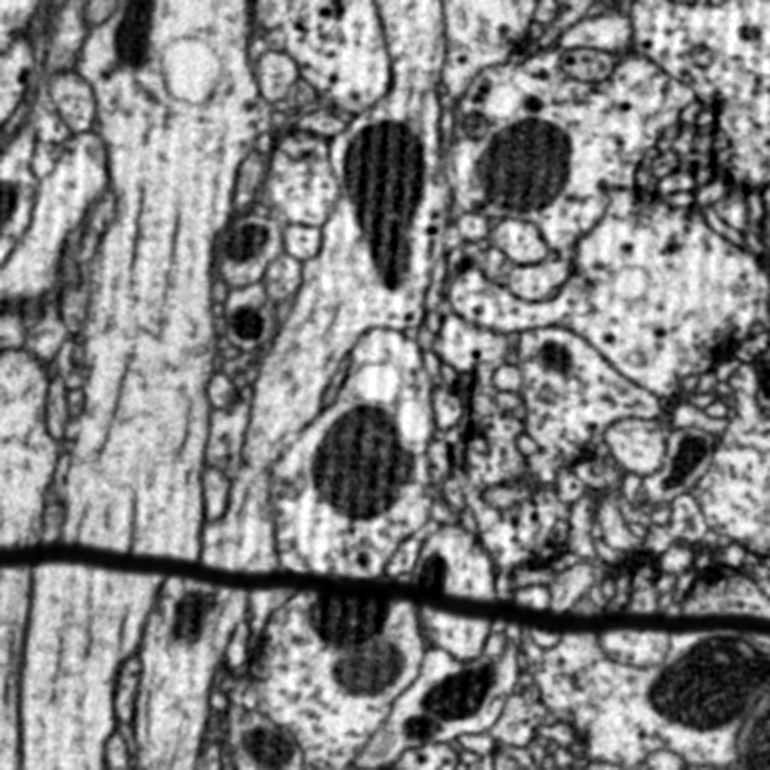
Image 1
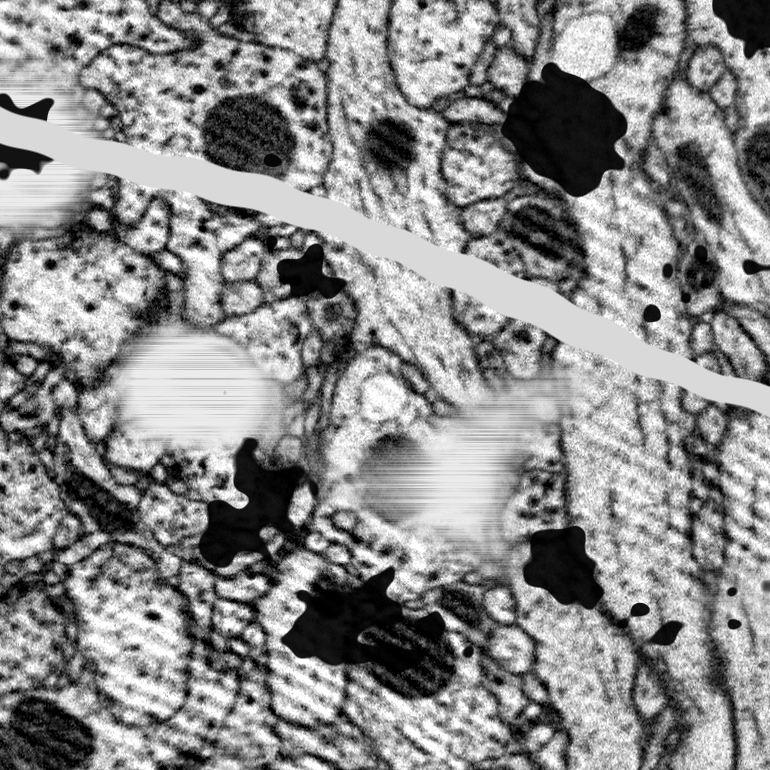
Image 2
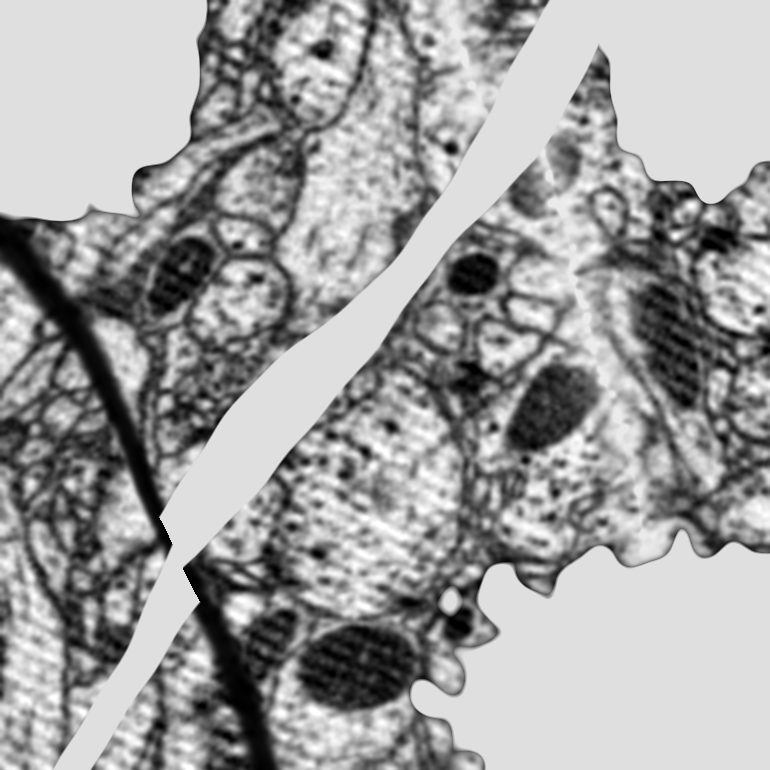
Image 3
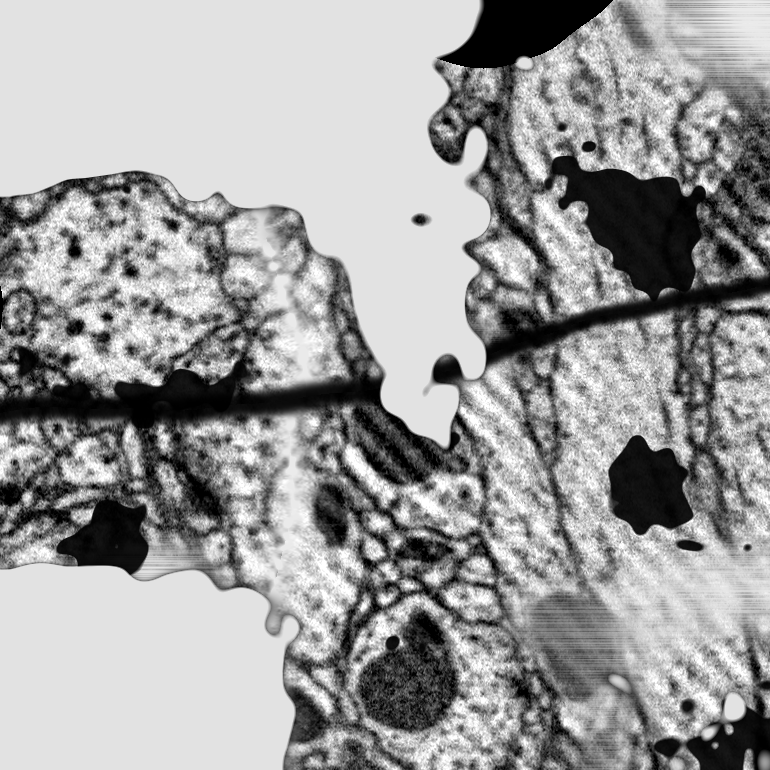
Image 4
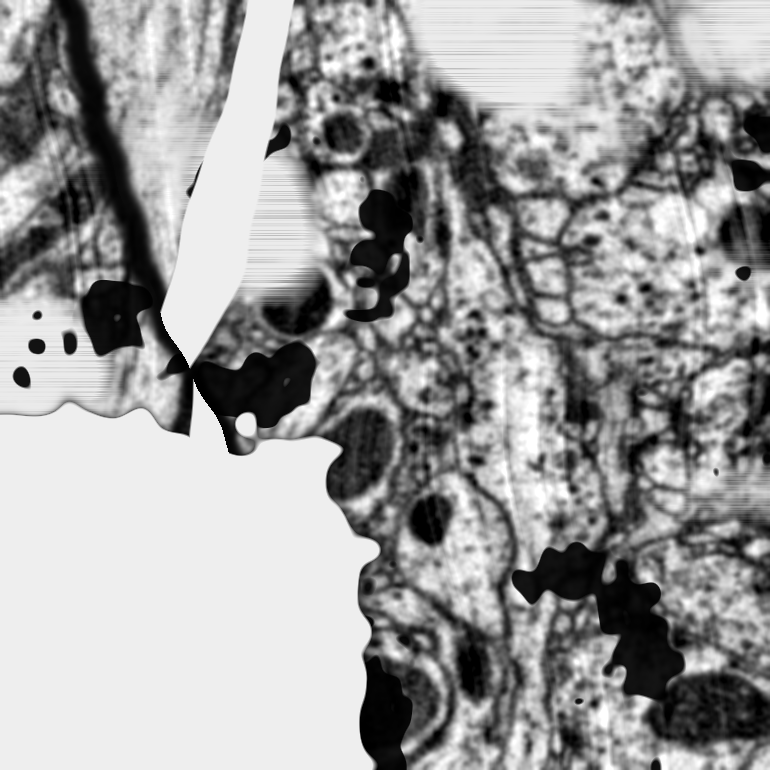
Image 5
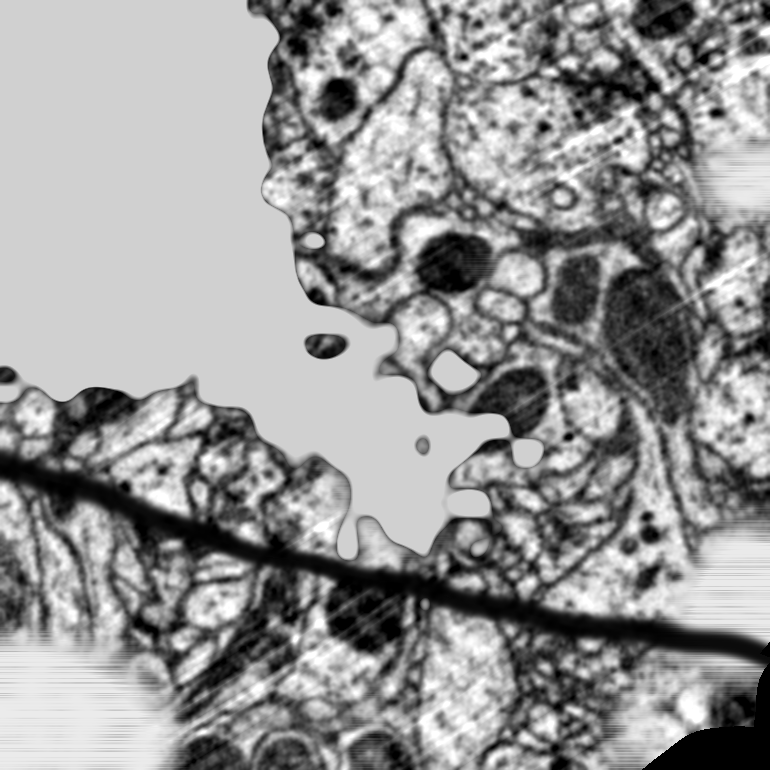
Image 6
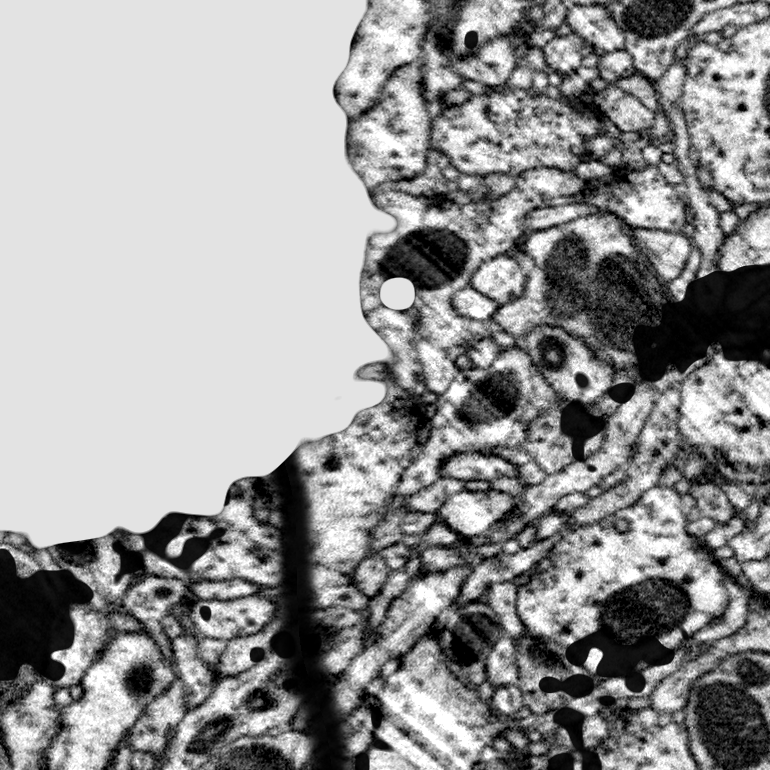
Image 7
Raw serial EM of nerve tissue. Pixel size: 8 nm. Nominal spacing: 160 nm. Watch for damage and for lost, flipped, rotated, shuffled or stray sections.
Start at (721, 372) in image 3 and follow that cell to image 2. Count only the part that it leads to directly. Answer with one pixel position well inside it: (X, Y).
(101, 504)

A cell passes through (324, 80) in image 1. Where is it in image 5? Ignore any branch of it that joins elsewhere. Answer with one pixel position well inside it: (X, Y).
(362, 48)

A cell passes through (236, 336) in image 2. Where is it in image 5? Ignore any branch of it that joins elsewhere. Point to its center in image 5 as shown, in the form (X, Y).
(722, 268)

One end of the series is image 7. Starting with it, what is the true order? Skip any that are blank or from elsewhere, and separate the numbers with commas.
7, 6, 3, 2, 1, 4, 5

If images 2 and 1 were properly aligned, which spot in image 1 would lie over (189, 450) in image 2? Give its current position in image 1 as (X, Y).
(570, 438)

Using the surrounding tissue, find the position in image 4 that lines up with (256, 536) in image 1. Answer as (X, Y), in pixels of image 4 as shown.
(508, 504)

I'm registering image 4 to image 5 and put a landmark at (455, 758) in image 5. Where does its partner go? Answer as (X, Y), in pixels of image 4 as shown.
(341, 749)

